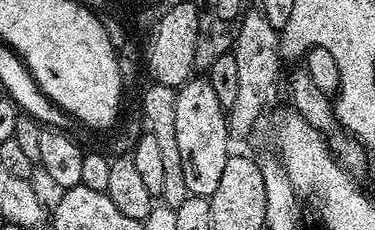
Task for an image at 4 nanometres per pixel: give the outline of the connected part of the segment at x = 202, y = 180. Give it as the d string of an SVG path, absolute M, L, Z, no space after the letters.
M192 77L178 88L173 126L177 128L177 149L181 152L181 165L185 169L187 194L209 197L213 189L217 189L217 181L221 181L221 172L225 170L225 161L229 154L229 132L227 111L221 101L217 101L213 85L206 77Z

